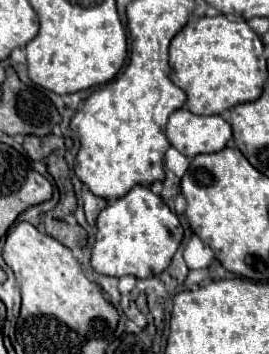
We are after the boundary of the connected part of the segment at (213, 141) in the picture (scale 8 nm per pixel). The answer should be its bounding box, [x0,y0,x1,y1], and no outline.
[167,109,233,159]

